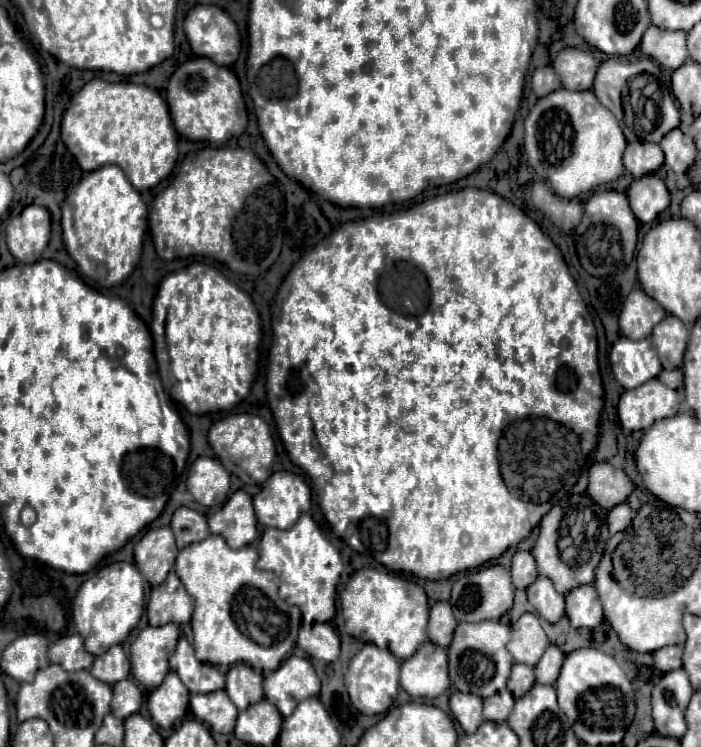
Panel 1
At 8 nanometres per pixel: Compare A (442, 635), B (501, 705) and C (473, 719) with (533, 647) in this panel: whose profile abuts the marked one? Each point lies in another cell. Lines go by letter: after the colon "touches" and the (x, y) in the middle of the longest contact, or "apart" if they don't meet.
A: apart
B: apart
C: apart

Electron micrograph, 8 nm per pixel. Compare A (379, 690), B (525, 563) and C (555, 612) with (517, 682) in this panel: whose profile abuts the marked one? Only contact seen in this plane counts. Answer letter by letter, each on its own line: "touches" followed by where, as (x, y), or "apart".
A: apart
B: apart
C: apart

